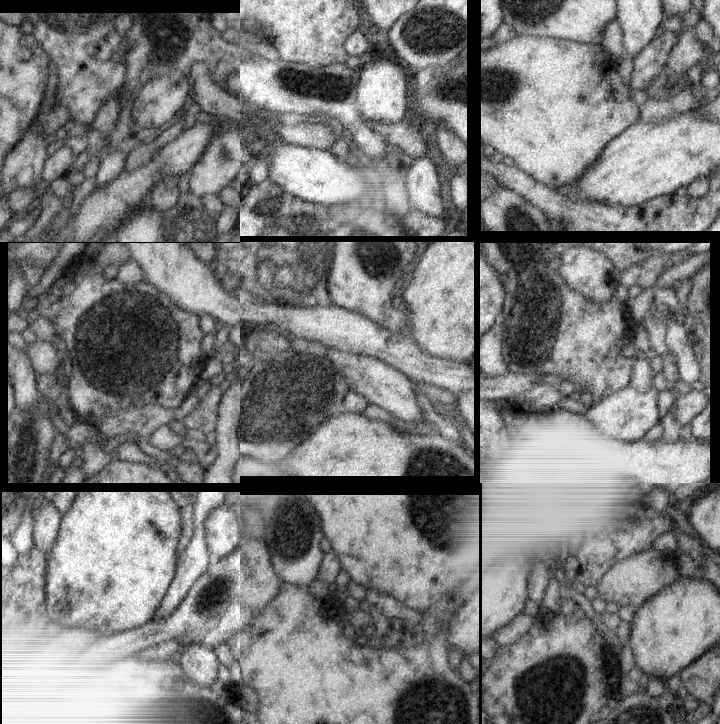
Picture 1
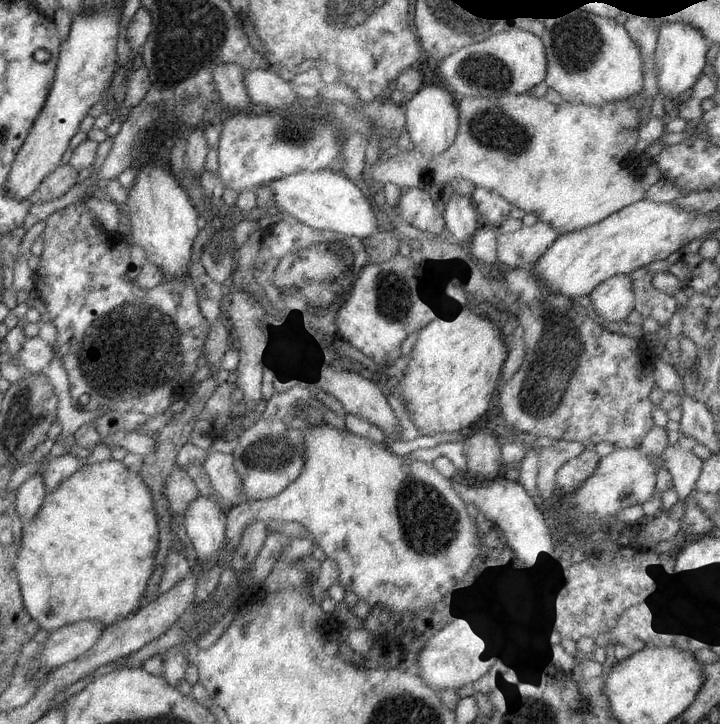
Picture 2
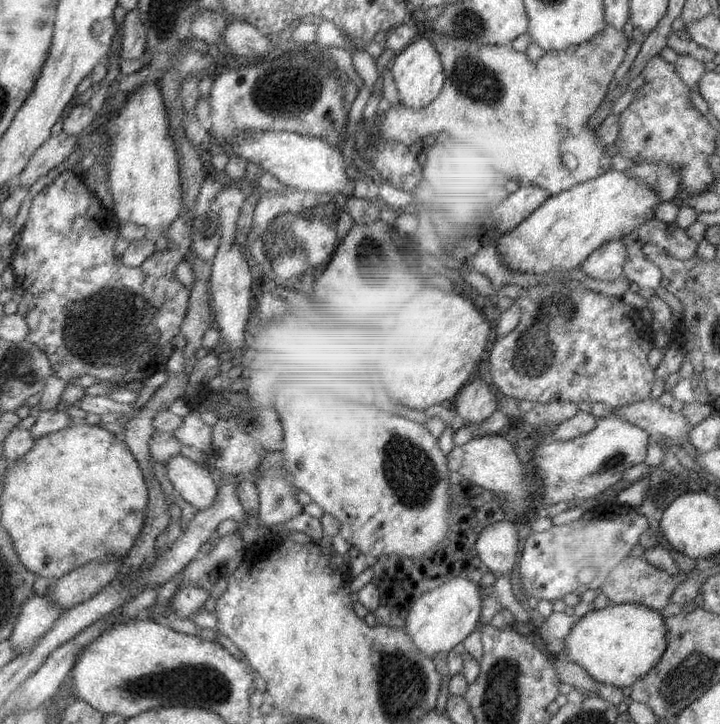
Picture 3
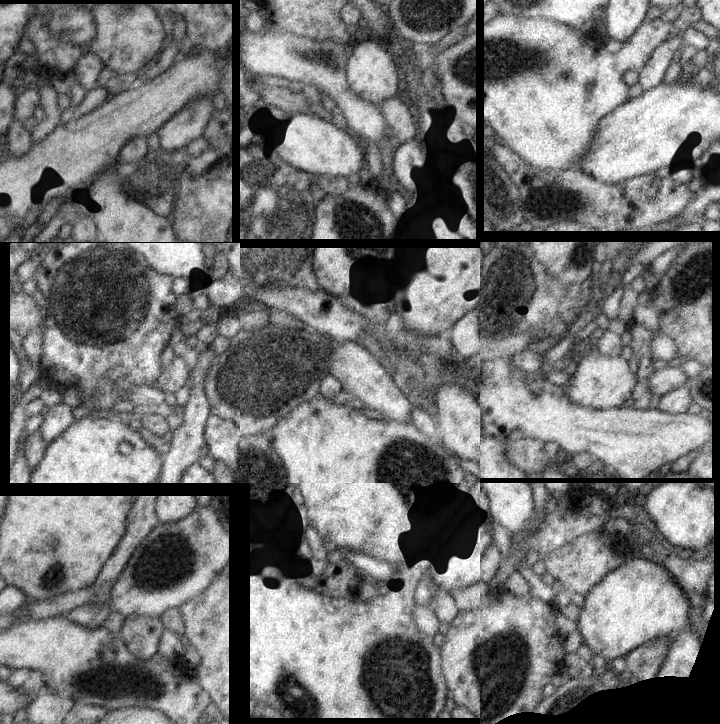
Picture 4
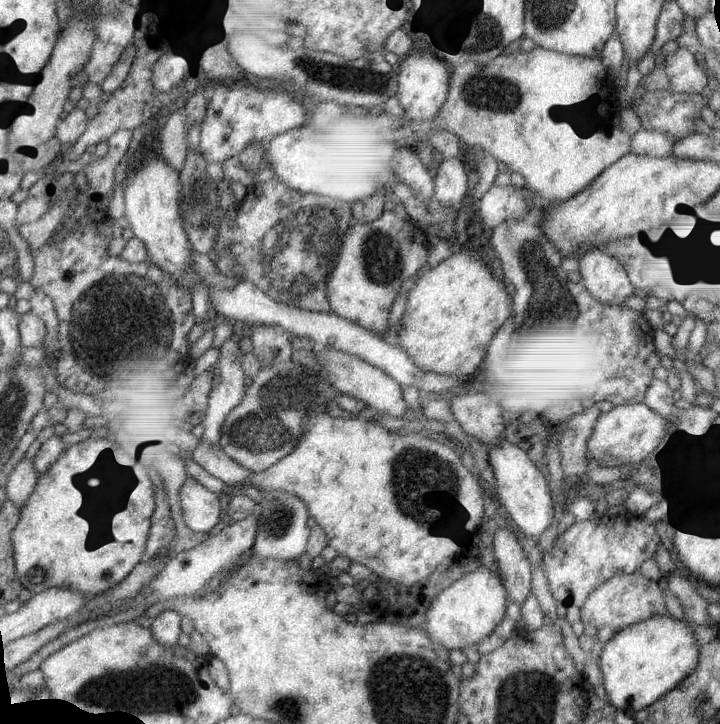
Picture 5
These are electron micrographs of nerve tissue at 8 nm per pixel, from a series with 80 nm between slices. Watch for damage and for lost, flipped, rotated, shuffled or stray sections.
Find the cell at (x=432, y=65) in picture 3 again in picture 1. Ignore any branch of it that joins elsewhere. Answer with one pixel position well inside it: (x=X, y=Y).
(x=382, y=92)

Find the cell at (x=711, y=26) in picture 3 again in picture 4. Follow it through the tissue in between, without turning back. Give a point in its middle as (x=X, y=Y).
(x=714, y=8)

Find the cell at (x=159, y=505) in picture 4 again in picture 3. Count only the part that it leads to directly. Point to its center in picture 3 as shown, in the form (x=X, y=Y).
(x=192, y=483)

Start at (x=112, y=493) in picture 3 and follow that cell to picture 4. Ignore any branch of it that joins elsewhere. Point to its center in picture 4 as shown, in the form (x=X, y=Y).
(x=66, y=510)

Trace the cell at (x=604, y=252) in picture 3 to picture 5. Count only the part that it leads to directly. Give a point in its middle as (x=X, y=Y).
(x=603, y=276)

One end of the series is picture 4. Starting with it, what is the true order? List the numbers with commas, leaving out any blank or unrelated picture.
4, 1, 5, 2, 3

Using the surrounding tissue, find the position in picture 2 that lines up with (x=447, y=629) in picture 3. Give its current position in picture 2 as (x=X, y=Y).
(x=460, y=669)

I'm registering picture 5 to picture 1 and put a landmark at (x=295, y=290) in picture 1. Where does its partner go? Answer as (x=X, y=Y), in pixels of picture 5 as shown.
(x=299, y=295)

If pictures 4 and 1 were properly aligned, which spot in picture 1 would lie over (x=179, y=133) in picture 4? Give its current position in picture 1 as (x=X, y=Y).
(x=207, y=185)

